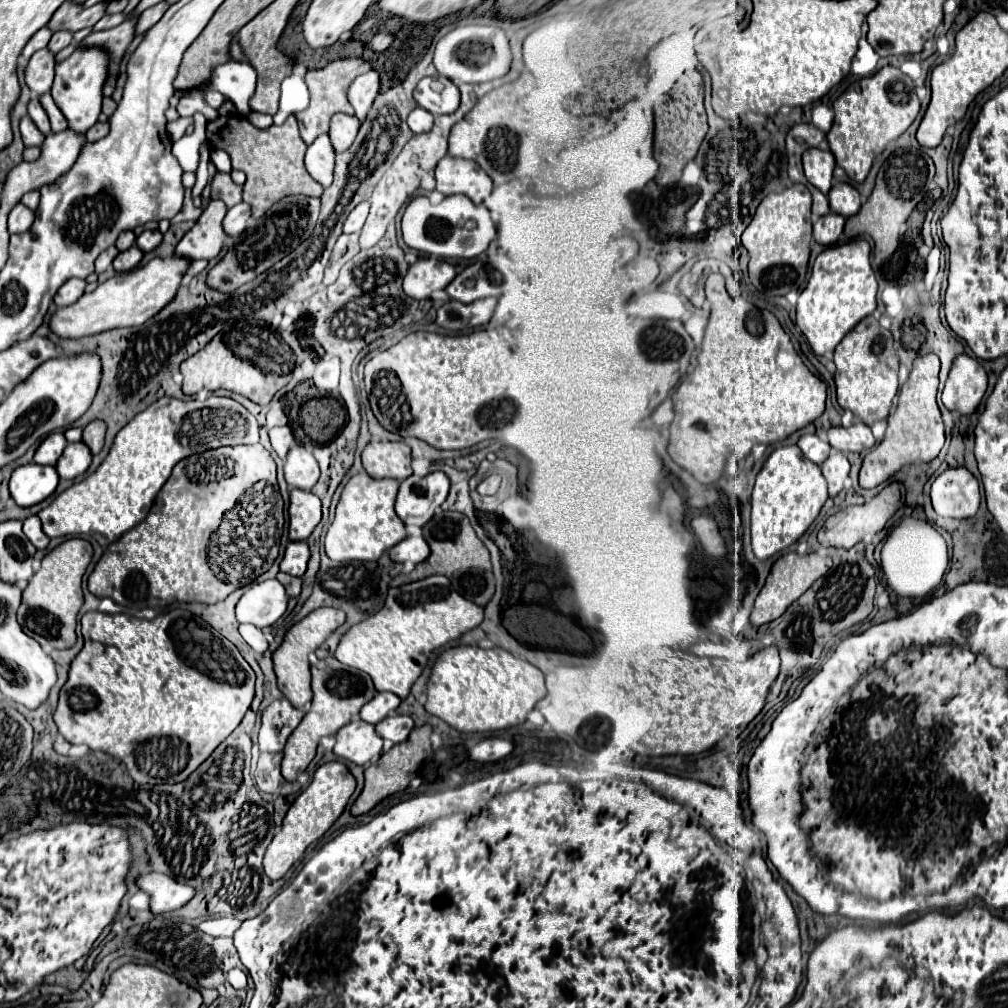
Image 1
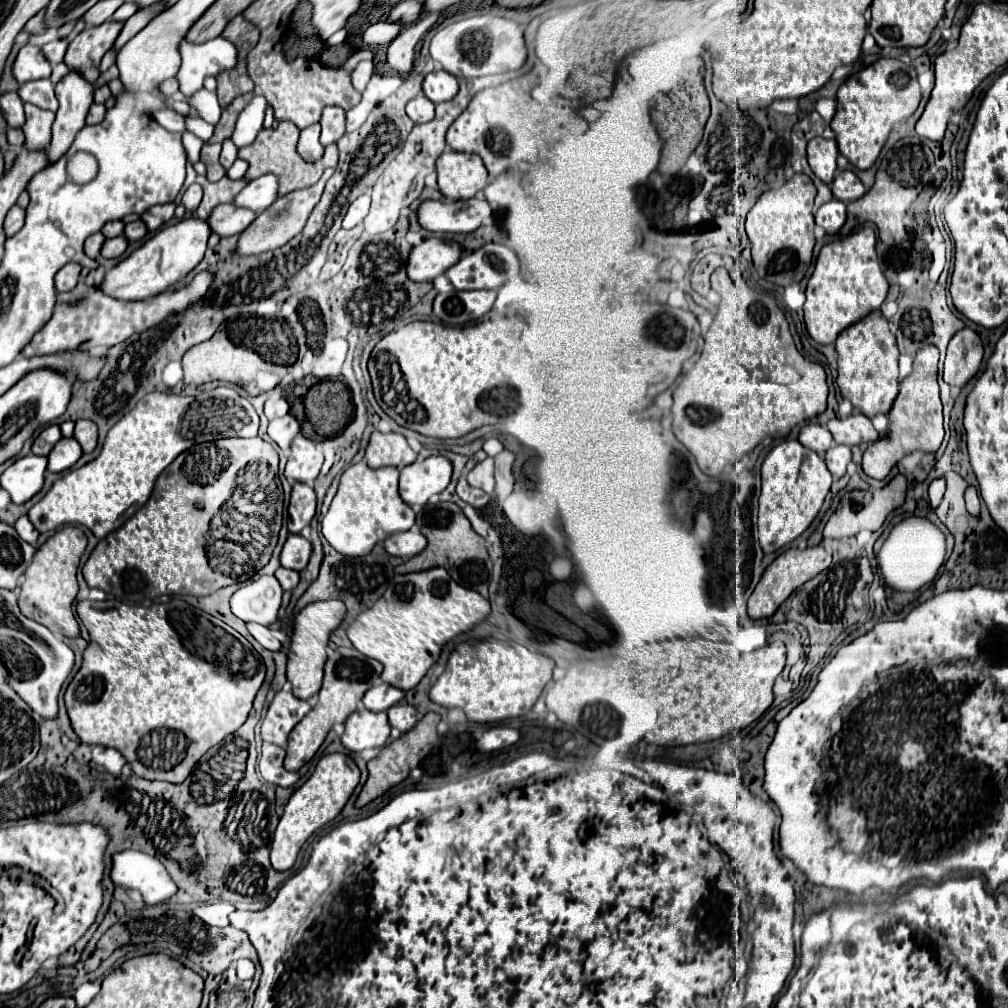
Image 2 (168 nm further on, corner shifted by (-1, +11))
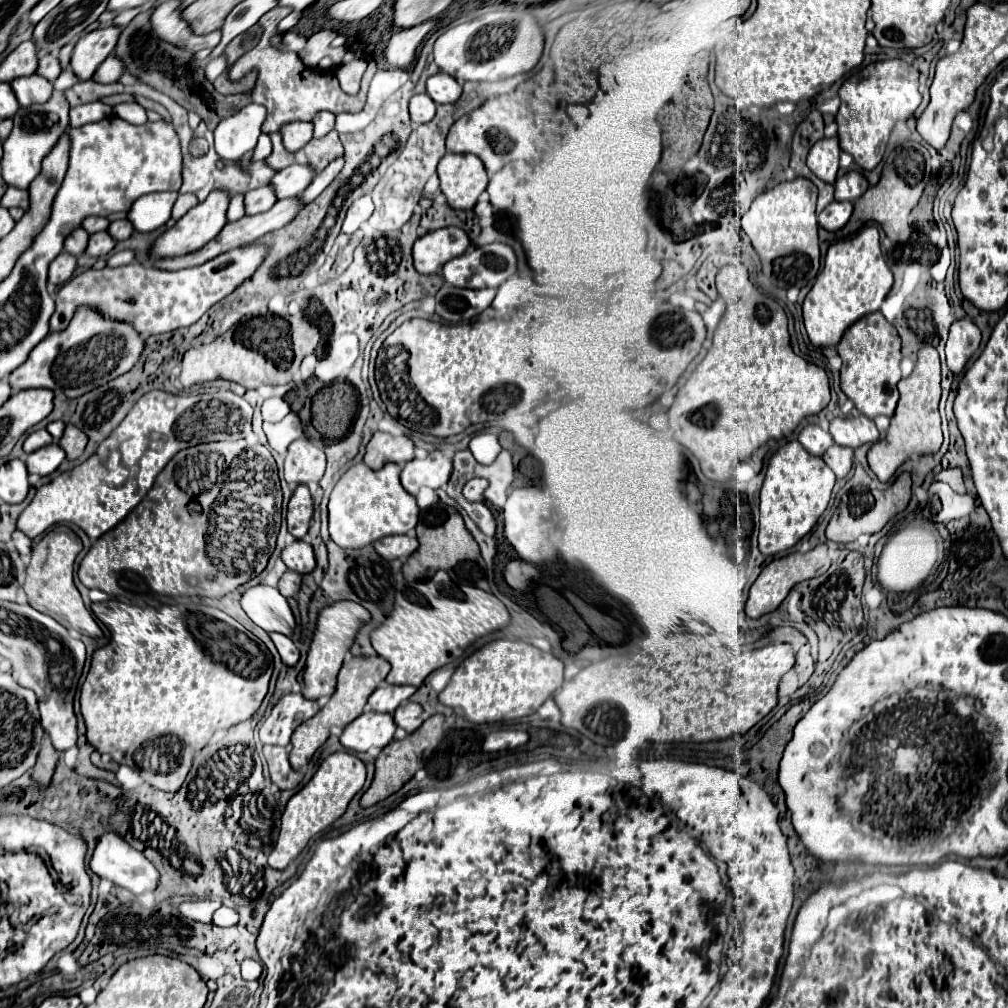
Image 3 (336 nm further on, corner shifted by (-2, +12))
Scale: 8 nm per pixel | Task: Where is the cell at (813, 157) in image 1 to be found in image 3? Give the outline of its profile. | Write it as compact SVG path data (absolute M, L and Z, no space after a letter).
M837 137L831 139L819 139L813 147L813 151L809 151L809 167L811 171L821 177L825 183L835 183L837 171L839 171L839 141Z

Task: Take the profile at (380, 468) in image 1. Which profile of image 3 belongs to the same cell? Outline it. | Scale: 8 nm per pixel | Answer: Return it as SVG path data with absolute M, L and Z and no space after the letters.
M377 431L367 443L367 453L363 457L365 465L371 469L381 469L385 463L407 463L413 455L413 441L407 435L393 437L389 433Z

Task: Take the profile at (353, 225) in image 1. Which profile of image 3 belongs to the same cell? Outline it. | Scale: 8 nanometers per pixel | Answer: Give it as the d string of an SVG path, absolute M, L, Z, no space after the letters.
M365 195L365 197L357 199L347 211L347 217L343 221L343 233L355 233L359 229L359 225L371 217L371 213L373 213L371 197Z

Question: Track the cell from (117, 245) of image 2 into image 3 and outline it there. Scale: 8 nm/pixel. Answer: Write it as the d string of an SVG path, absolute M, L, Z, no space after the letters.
M99 231L89 237L85 253L91 257L105 257L113 247L115 247L115 241L111 239L111 235L107 231Z

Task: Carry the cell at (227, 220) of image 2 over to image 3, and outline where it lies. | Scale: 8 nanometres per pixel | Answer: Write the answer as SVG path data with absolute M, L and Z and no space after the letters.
M263 185L245 195L245 211L247 215L255 215L261 211L269 211L275 205L275 189L273 185Z

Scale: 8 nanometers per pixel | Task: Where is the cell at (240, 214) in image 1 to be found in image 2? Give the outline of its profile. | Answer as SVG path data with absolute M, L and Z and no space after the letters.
M272 174L260 176L256 180L252 180L236 198L234 204L238 208L248 208L252 212L262 212L266 210L274 200L276 200L276 188L278 188L278 180Z

